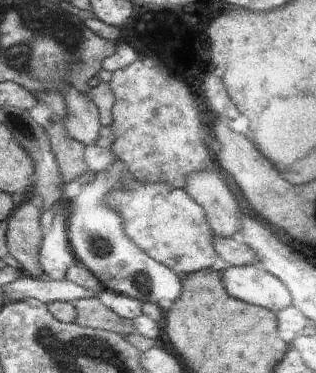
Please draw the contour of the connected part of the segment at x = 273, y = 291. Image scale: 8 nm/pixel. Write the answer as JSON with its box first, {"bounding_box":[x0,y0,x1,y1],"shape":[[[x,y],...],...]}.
{"bounding_box":[221,266,293,311],"shape":[[[231,266],[221,273],[227,293],[269,311],[285,309],[293,303],[291,291],[277,277],[260,266]]]}

